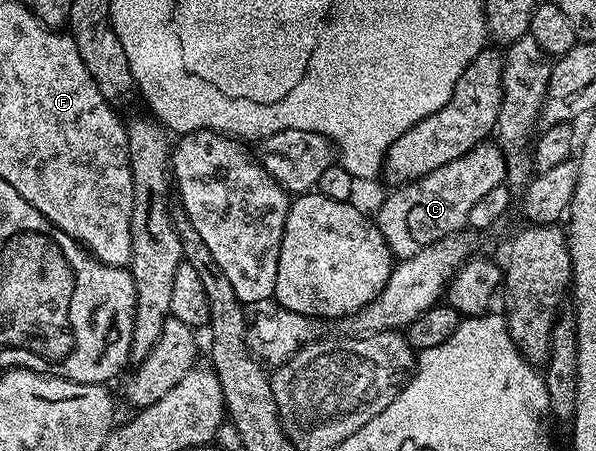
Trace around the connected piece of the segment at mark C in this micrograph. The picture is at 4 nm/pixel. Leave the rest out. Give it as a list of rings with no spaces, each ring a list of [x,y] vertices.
[[[493,140],[481,141],[472,151],[436,167],[428,175],[407,185],[399,185],[382,201],[378,209],[376,224],[384,237],[391,254],[405,259],[416,255],[424,247],[445,237],[452,237],[467,228],[472,207],[492,191],[492,187],[503,184],[506,179],[506,155],[501,144],[493,145]]]

